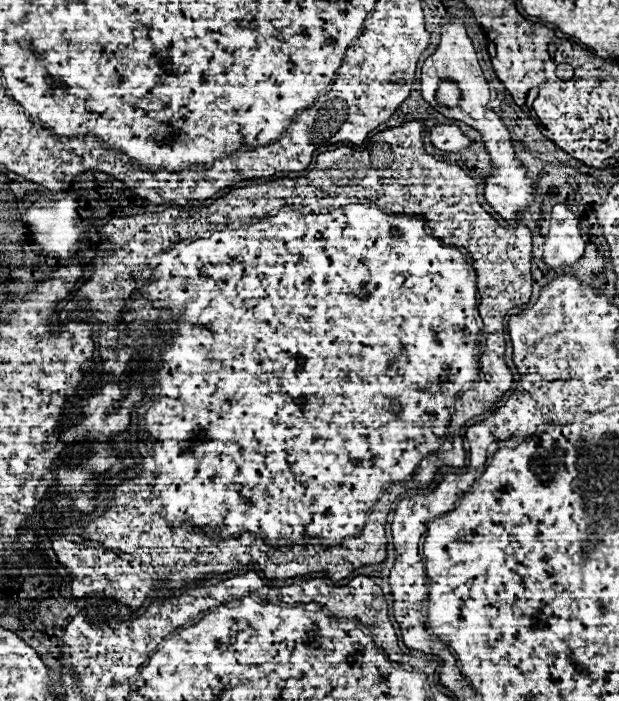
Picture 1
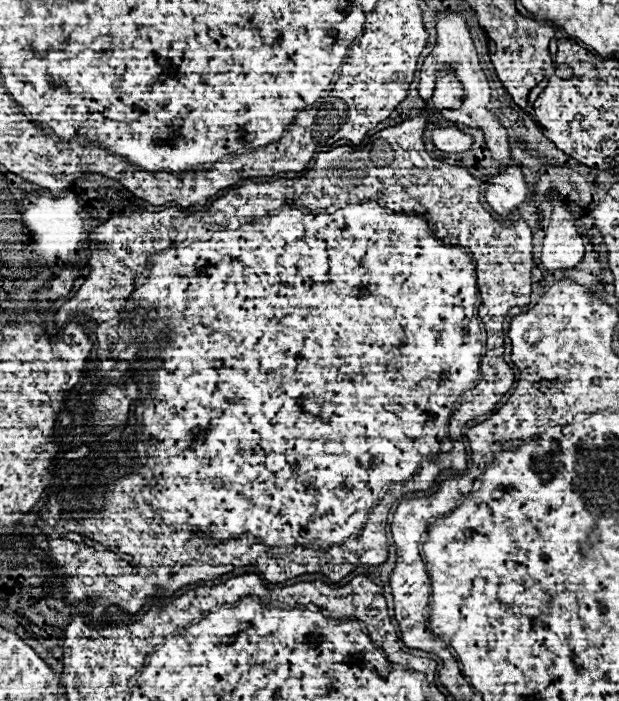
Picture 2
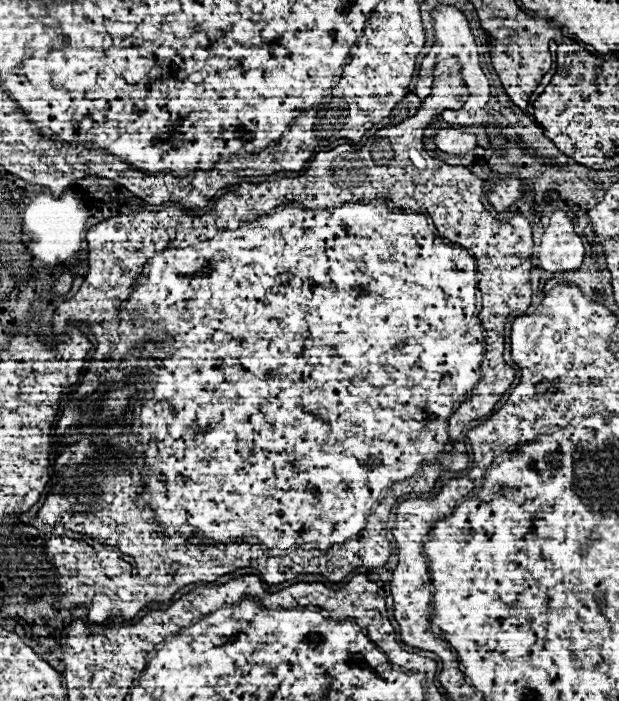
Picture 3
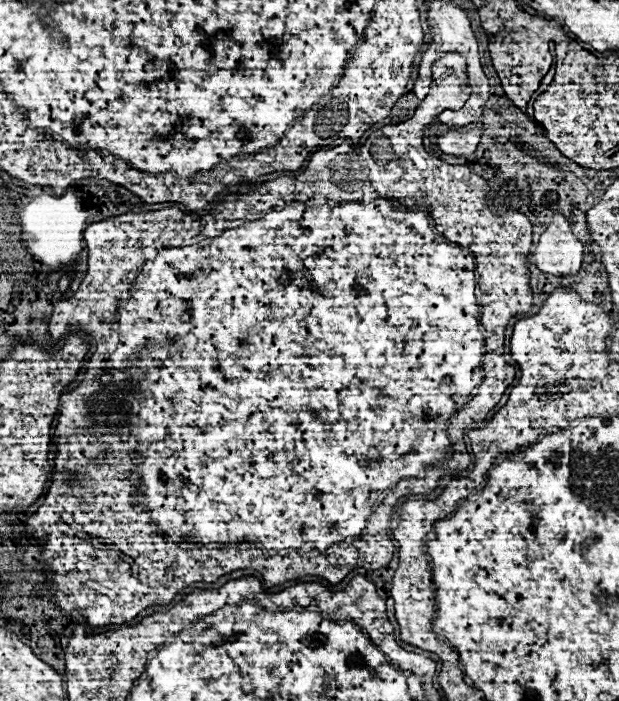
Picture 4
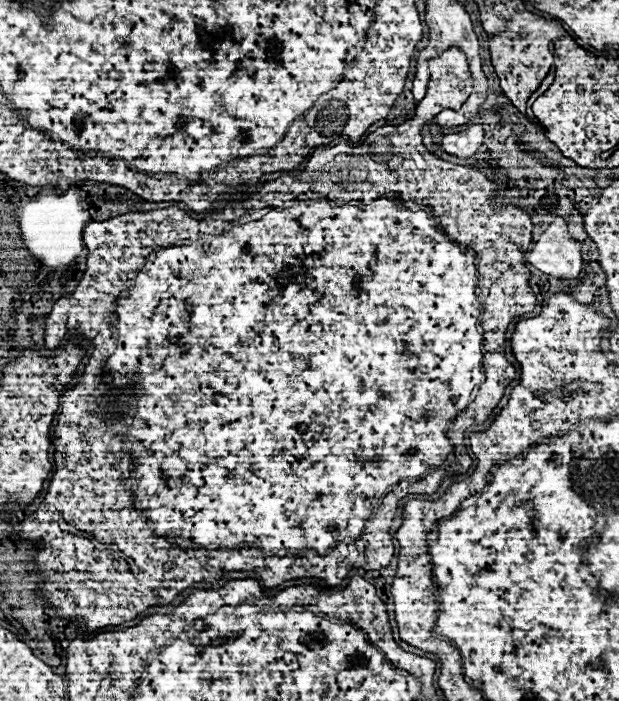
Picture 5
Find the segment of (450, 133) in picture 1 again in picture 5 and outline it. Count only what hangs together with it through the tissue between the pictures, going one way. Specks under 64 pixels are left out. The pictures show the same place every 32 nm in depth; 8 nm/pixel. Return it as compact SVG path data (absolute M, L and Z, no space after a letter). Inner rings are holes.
M474 124L470 130L466 132L454 132L454 134L446 134L442 140L440 140L440 146L444 152L452 154L452 156L458 156L458 158L468 158L472 156L480 144L482 144L482 138L484 138L484 130L480 124Z

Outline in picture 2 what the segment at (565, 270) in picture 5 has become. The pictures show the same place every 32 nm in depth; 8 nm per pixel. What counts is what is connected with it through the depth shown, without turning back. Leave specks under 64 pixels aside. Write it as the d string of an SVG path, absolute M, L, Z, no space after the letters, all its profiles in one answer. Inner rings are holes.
M554 206L552 222L544 236L542 264L548 270L574 268L584 256L584 242L576 230L576 218L564 208Z

